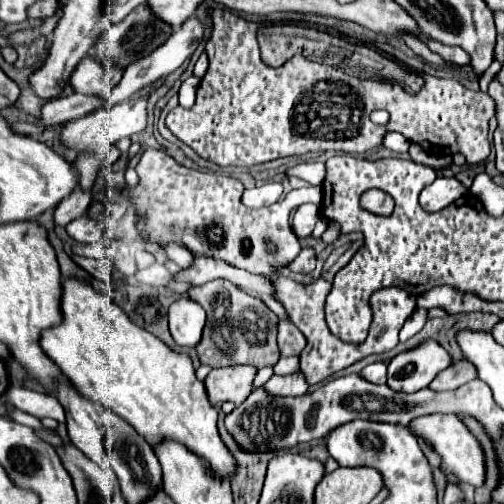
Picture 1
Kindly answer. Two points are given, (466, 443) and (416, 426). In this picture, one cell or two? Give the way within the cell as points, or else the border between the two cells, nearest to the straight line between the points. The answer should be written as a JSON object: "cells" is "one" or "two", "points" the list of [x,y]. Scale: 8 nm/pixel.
{"cells":"one","points":[[444,437]]}

